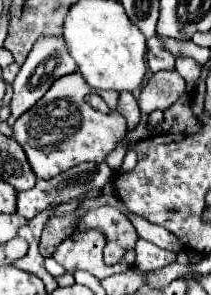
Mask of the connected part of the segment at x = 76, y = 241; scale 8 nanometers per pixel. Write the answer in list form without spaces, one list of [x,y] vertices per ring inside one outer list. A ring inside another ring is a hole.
[[[78,231],[70,239],[64,239],[54,251],[54,259],[68,271],[74,273],[78,269],[92,273],[96,279],[104,279],[116,273],[130,269],[135,262],[135,251],[128,250],[118,265],[104,265],[102,249],[106,237],[102,231]]]

